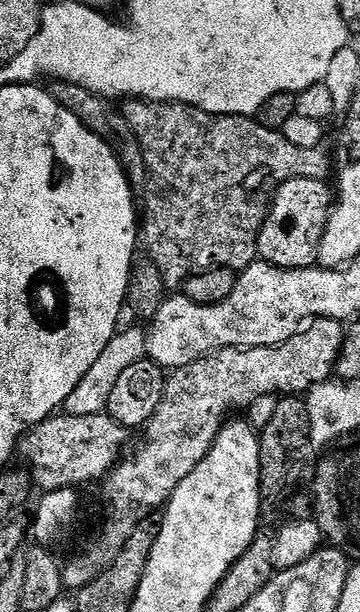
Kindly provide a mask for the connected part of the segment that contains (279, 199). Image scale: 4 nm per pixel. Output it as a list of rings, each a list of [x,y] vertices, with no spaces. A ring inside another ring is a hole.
[[[319,177],[295,178],[286,184],[282,184],[276,191],[268,211],[268,219],[260,229],[260,244],[258,254],[263,261],[271,266],[278,266],[282,270],[302,270],[317,265],[320,252],[320,241],[324,235],[324,229],[328,226],[328,215],[334,209],[334,190],[324,182],[319,182]]]

